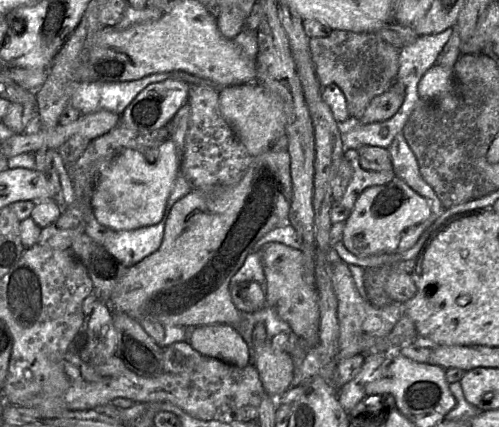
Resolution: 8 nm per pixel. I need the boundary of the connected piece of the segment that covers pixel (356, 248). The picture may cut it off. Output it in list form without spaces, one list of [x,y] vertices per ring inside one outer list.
[[[392,181],[365,189],[345,221],[341,243],[356,256],[398,254],[414,246],[424,231],[436,220],[427,200],[405,181]]]

